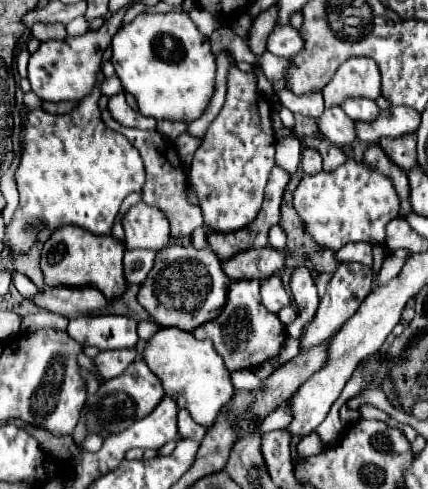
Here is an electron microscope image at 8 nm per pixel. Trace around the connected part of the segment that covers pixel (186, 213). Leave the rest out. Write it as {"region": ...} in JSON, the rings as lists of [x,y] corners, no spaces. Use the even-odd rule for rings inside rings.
{"region":[[[109,110],[103,112],[103,122],[107,128],[123,134],[141,154],[147,170],[147,182],[143,186],[143,202],[157,206],[169,216],[171,222],[171,234],[173,236],[189,236],[197,226],[203,226],[203,214],[201,208],[189,204],[187,200],[187,176],[183,172],[181,160],[173,148],[171,142],[167,142],[157,130],[137,130],[137,128],[121,128],[113,116],[109,116]]]}

